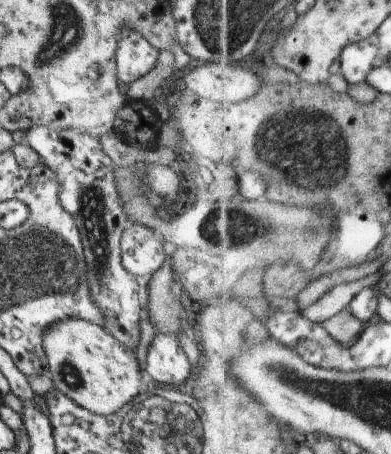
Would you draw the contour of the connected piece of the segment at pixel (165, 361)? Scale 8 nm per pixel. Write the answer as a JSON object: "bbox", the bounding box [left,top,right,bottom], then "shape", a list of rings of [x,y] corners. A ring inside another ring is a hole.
{"bbox":[146,332,192,386],"shape":[[[160,332],[148,349],[146,370],[156,382],[180,386],[192,378],[192,366],[185,350],[172,335]]]}

